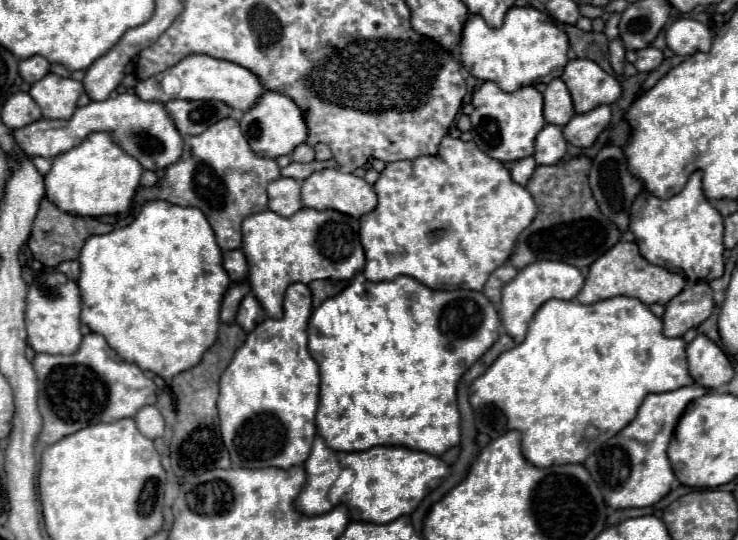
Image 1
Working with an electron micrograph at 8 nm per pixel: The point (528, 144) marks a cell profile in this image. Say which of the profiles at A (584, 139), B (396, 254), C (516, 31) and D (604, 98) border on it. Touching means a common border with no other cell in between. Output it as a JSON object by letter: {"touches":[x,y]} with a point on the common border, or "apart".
{"A":"apart","B":{"touches":[488,155]},"C":{"touches":[507,90]},"D":"apart"}

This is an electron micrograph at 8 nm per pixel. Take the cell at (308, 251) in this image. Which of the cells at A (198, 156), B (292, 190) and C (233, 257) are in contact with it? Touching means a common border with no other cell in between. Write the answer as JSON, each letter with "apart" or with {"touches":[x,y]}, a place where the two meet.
{"A":{"touches":[242,223]},"B":{"touches":[282,215]},"C":{"touches":[246,262]}}

